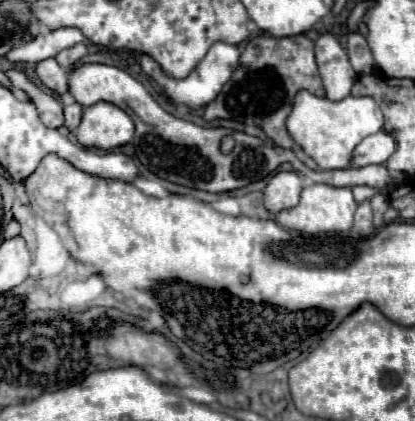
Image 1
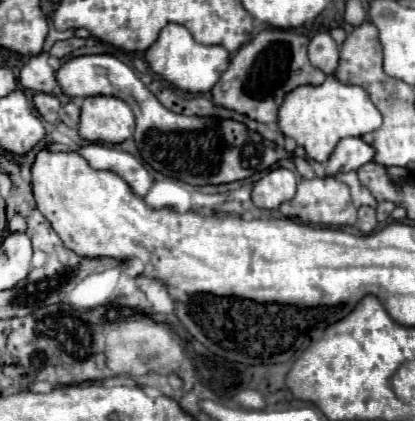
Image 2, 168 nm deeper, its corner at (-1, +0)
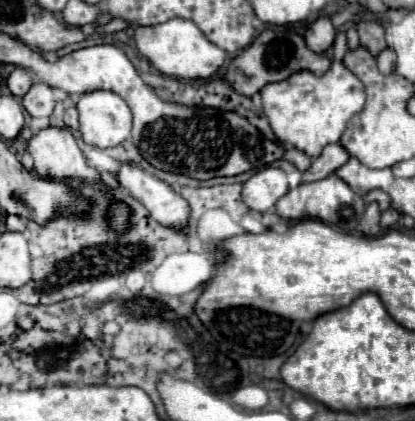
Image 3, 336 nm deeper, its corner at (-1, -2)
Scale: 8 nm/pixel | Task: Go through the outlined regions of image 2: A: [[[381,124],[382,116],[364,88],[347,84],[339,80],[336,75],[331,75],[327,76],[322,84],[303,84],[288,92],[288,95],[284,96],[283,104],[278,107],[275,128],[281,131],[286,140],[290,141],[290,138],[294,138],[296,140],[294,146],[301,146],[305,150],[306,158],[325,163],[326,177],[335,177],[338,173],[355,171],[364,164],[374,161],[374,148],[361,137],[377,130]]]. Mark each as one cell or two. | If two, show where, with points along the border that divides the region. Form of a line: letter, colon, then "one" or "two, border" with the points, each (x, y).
A: two, border (360, 137), (346, 136), (342, 138), (324, 162)

